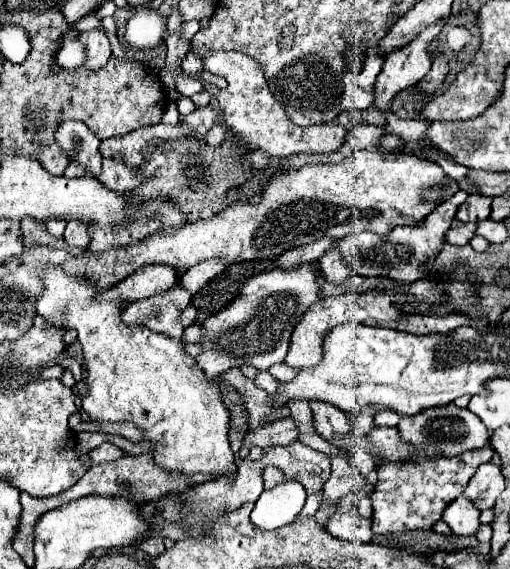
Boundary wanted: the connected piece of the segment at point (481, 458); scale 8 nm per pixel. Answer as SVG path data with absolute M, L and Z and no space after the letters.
M486 444L476 452L462 452L460 456L440 456L440 460L420 460L420 462L388 462L378 468L378 490L372 494L374 502L374 518L372 528L374 534L386 532L402 532L402 530L428 530L434 522L440 520L446 504L456 500L468 480L474 476L476 468L484 462L490 462L494 456L494 448Z

